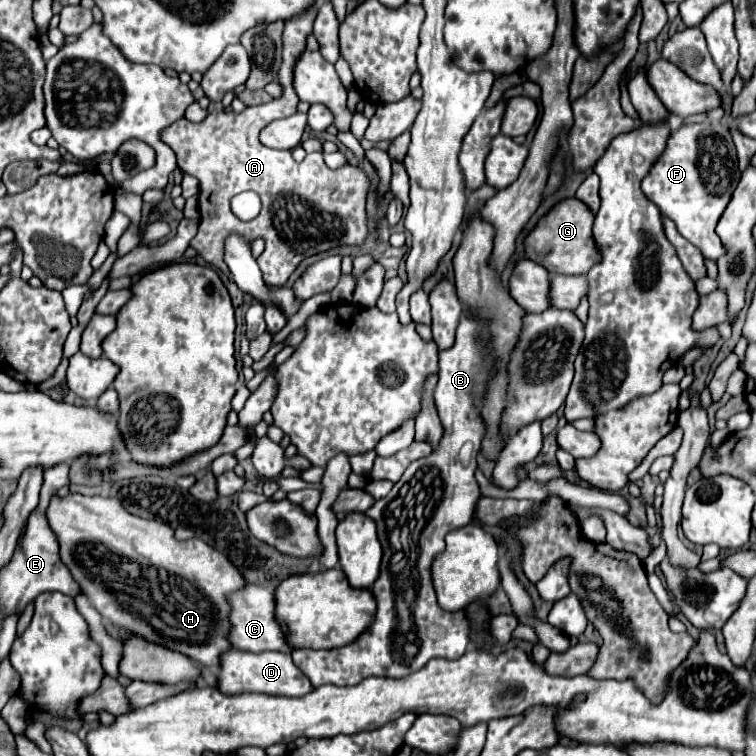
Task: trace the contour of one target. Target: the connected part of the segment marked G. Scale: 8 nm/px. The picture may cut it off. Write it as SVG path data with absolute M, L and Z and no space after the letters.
M563 199L549 213L545 213L537 225L527 233L525 257L543 265L549 273L563 273L563 275L585 275L593 261L597 261L597 249L593 249L593 215L581 201L577 199Z

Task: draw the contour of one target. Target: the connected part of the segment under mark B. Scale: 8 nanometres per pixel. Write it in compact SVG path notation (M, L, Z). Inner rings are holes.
M461 315L461 323L457 327L457 339L455 345L447 351L439 353L439 383L435 389L435 405L439 411L439 419L443 425L443 437L439 441L439 447L429 455L421 457L409 463L403 477L393 485L387 497L373 503L369 511L365 511L367 517L371 517L377 525L377 537L383 545L383 561L381 561L381 577L371 587L371 593L377 601L377 613L373 623L363 631L353 643L337 649L297 649L291 653L293 663L297 669L311 681L313 687L321 687L327 683L333 685L357 685L361 679L369 675L379 677L405 677L423 665L427 665L429 659L441 657L441 659L459 659L467 647L469 647L469 621L463 611L443 611L437 605L433 583L429 581L429 565L433 563L433 557L443 549L445 533L459 529L467 525L473 517L475 503L481 495L479 483L475 481L475 457L481 447L483 421L479 415L479 405L483 401L483 395L487 389L487 381L491 377L493 367L493 355L489 351L489 341L485 339L485 325L475 321L469 315Z

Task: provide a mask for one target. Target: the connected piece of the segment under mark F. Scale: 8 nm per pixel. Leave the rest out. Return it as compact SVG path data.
M695 123L671 133L665 153L643 179L641 189L645 197L659 207L661 215L669 217L677 225L677 231L695 245L705 259L717 261L727 251L715 233L715 225L723 215L737 181L737 155L729 127L719 123Z

